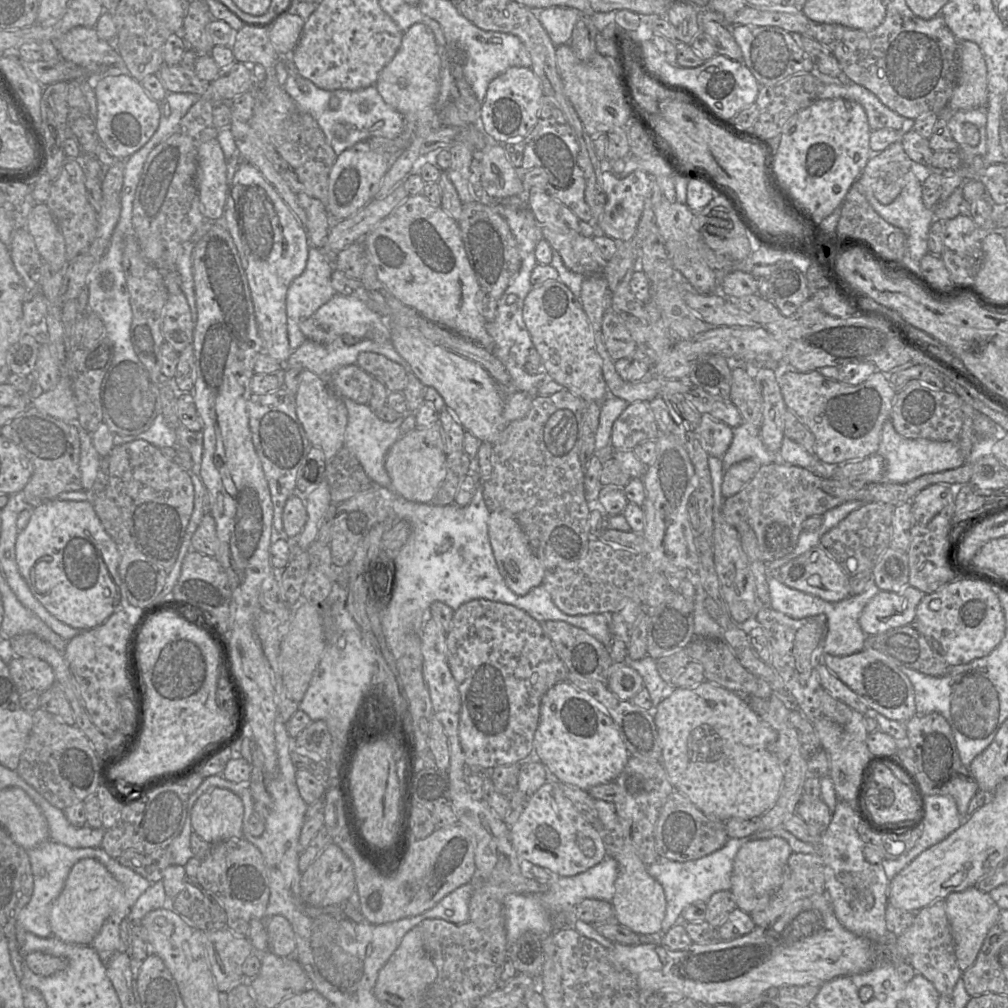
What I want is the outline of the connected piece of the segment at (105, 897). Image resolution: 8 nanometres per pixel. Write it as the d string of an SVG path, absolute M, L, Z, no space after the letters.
M84 858L71 868L60 895L51 904L49 923L52 936L61 941L90 945L120 894L120 885L107 868L93 858Z

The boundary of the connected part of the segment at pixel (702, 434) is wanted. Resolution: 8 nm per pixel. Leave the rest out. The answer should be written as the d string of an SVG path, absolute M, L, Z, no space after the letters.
M701 414L698 435L703 448L722 459L733 439L733 428L707 414Z

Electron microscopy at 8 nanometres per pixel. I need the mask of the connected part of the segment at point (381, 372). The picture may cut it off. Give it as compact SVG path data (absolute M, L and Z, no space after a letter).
M362 352L358 355L356 364L381 381L390 392L402 393L407 382L407 371L398 363L384 355L373 352Z

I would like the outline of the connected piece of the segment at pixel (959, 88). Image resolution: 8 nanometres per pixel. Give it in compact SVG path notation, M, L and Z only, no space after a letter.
M959 41L957 84L948 102L952 111L986 109L987 67L980 47L972 41Z

